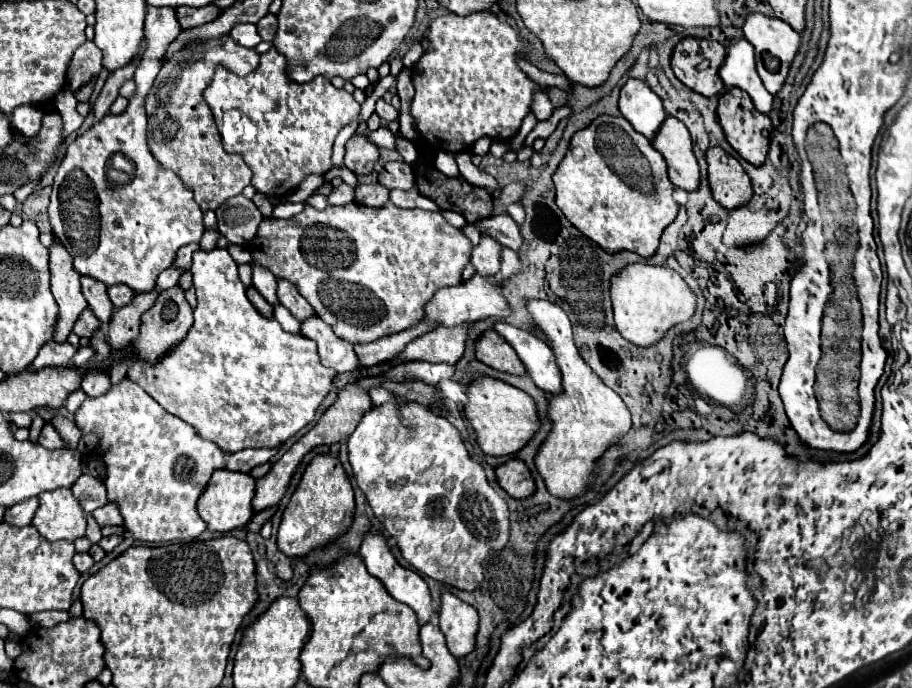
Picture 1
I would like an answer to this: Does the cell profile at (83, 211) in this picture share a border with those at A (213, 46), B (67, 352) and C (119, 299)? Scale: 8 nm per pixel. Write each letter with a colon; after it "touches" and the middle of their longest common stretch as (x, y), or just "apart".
A: touches (153, 155)
B: apart
C: touches (124, 284)

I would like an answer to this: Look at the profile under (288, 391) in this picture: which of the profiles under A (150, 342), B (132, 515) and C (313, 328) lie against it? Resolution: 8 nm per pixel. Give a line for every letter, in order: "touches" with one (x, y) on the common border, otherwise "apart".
A: touches (173, 346)
B: touches (191, 424)
C: touches (318, 353)

